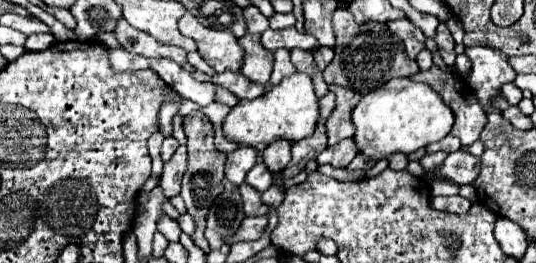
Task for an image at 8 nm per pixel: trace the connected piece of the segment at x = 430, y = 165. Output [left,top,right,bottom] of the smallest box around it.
[420,153,446,171]

